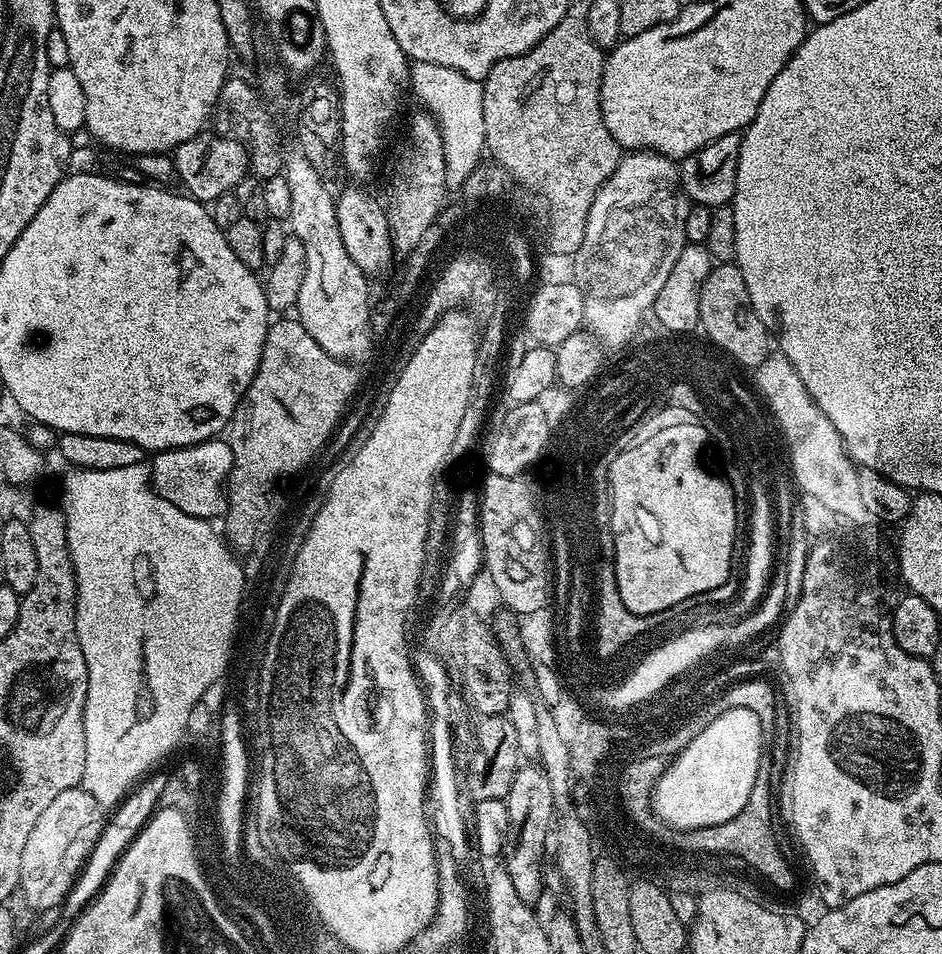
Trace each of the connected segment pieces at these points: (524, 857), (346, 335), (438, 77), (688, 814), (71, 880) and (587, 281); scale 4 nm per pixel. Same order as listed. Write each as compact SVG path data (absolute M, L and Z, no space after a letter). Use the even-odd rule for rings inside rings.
M528 762L516 769L514 782L510 786L508 795L508 809L510 822L514 833L514 843L507 853L506 869L510 881L514 884L515 892L522 898L522 902L536 906L540 895L545 895L545 869L540 869L540 859L544 856L544 847L550 844L550 829L553 827L553 812L555 810L554 794L550 786L550 778L544 773L543 767ZM534 764L534 765L532 765ZM516 840L516 845L515 844Z
M293 150L283 157L282 174L286 178L286 186L290 186L290 214L287 223L290 225L291 235L296 236L302 246L306 246L306 278L302 278L302 290L298 290L295 315L326 354L332 355L335 360L356 362L359 356L366 355L368 351L371 353L374 348L372 329L369 327L372 316L370 299L368 300L369 277L356 265L354 258L346 254L346 246L342 246L336 202L333 193L328 193L328 188L324 185L325 177L310 166L310 162L299 150Z
M430 62L413 63L410 68L410 88L425 104L427 115L431 116L444 133L444 157L449 162L449 179L456 183L463 180L465 173L472 168L480 151L480 139L484 133L482 118L482 98L484 85L474 78L466 78L450 66L438 66Z
M734 708L718 714L710 726L675 755L658 778L651 792L654 810L668 817L672 824L684 824L684 828L688 828L688 824L716 824L716 820L728 820L728 816L744 804L744 796L748 796L748 788L752 788L752 776L756 776L756 755L761 753L761 747L762 725L753 710Z
M84 787L62 790L45 812L38 818L26 846L22 849L22 874L20 875L19 892L26 894L26 902L30 902L33 913L48 912L56 908L65 899L69 899L73 888L77 887L81 879L84 866L87 864L98 838L102 834L106 823L106 809L94 798L94 794L87 792Z
M636 150L625 155L614 170L614 174L610 174L608 181L600 187L594 198L594 206L590 206L590 218L586 222L586 238L582 238L582 246L576 251L574 257L574 263L576 263L574 283L578 285L584 295L584 324L587 331L591 332L597 340L609 346L617 345L623 349L627 345L637 317L645 317L645 313L651 311L652 303L658 298L658 290L662 290L666 278L670 278L670 270L674 270L674 262L678 262L684 245L688 243L686 238L686 214L689 207L689 198L678 179L677 165L669 160L667 156L659 156L656 152Z

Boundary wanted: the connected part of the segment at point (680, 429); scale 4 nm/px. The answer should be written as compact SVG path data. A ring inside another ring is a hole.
M677 422L652 432L648 437L638 439L638 447L634 452L621 455L618 470L613 473L614 510L612 515L613 550L615 552L615 565L617 588L621 592L622 602L638 616L652 615L657 612L668 612L675 604L683 600L692 600L703 597L705 592L714 590L714 586L722 586L726 582L728 572L732 570L732 496L728 496L728 488L720 484L720 480L712 480L708 472L700 472L700 464L696 464L696 448L700 448L701 433L694 426Z

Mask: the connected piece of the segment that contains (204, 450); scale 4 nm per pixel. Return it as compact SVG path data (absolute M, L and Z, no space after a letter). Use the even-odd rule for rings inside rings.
M213 438L189 447L171 448L160 455L153 455L151 460L152 466L150 464L148 468L151 487L172 506L177 506L190 517L206 521L227 513L226 483L232 472L233 451L225 439Z

